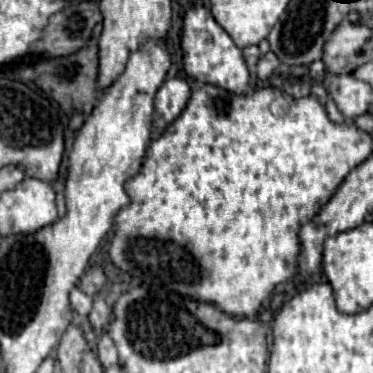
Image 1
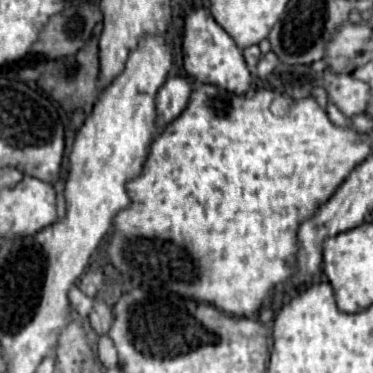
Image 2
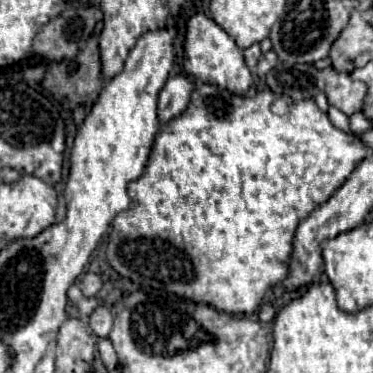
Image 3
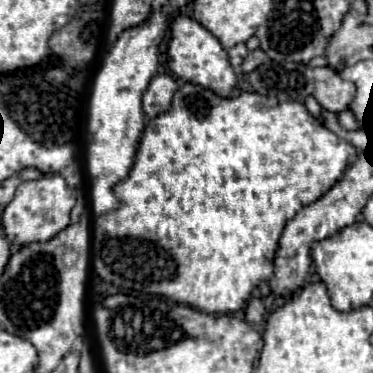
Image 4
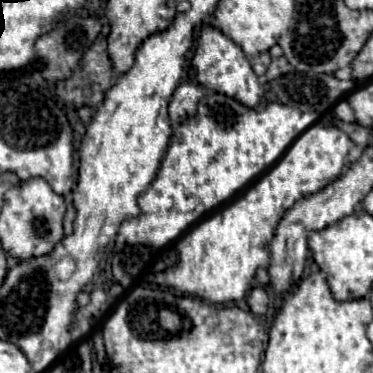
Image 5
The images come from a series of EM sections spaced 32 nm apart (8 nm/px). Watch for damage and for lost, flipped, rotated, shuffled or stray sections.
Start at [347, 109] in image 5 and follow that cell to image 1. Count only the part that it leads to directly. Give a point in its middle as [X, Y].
[369, 123]

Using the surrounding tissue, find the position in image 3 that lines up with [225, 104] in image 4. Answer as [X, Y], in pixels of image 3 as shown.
[244, 104]

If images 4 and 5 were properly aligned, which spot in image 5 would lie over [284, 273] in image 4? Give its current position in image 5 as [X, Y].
[283, 261]

